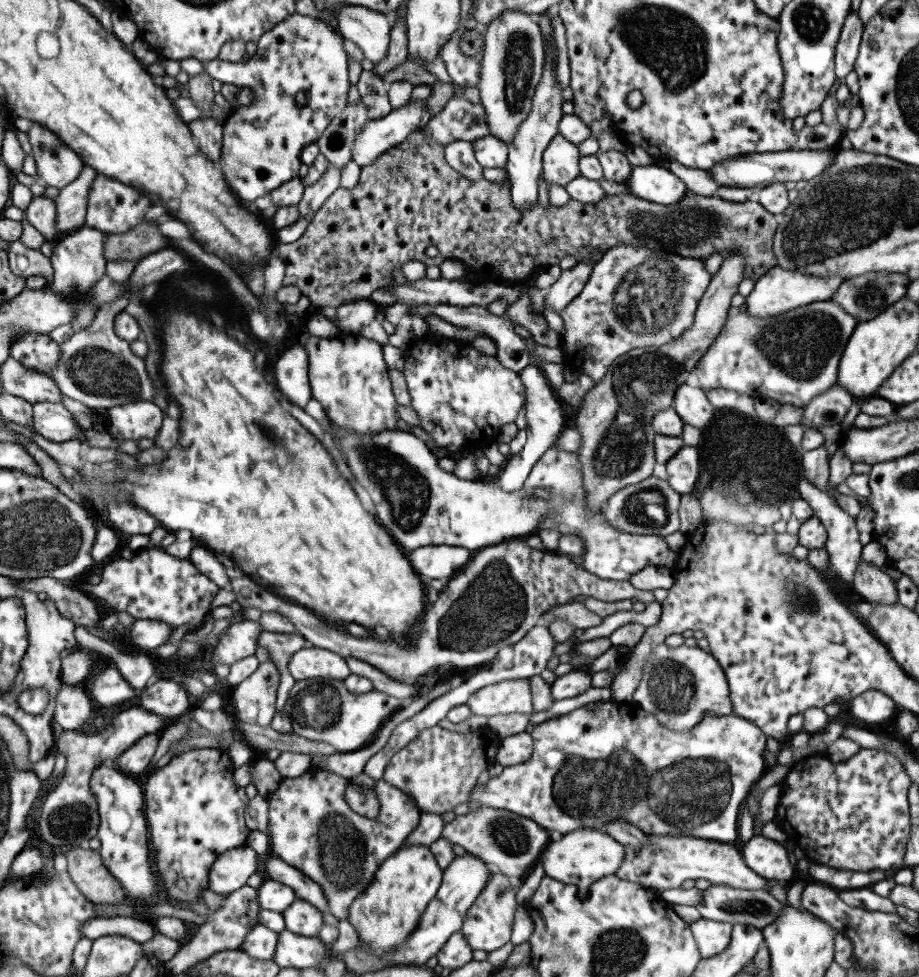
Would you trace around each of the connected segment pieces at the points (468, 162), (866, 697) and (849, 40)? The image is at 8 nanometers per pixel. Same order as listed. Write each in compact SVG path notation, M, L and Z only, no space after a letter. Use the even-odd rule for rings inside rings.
M455 140L444 147L446 163L461 176L477 181L483 179L483 168L474 159L473 144L465 140Z
M873 689L855 695L848 701L847 708L855 718L865 723L878 723L892 719L898 709L888 696Z
M850 10L842 22L842 28L834 51L834 77L839 80L851 72L857 58L860 37L863 31L858 10Z

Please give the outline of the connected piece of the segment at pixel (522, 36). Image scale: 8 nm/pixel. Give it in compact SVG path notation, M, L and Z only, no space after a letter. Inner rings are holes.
M519 10L501 12L484 29L477 84L479 104L485 111L485 123L489 125L491 135L508 144L531 108L531 97L540 80L544 61L543 40L536 21Z

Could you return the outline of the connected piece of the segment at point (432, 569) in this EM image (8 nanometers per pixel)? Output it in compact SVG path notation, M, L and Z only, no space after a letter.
M421 546L411 550L407 558L417 574L446 582L463 568L473 554L457 546Z

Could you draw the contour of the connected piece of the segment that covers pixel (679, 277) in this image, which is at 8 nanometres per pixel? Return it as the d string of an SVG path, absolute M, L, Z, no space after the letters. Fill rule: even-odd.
M621 244L608 248L593 265L581 292L559 313L563 323L560 333L562 366L577 374L587 374L595 384L603 377L607 366L621 354L634 348L661 346L679 337L693 323L697 303L710 278L699 258L681 258L644 245Z

